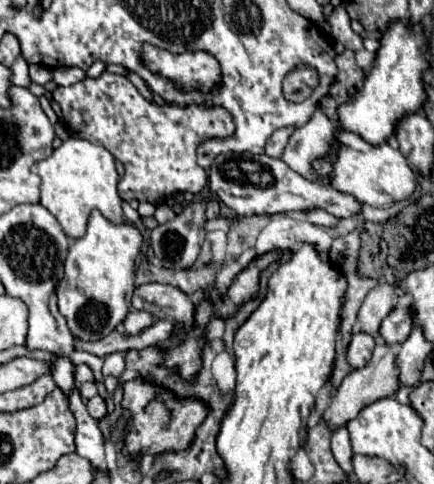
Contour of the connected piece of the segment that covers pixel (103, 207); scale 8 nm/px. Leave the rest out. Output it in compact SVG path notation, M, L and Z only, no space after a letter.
M69 137L61 147L53 149L47 159L37 161L31 171L41 177L41 205L59 221L69 237L77 239L85 235L85 225L93 207L97 207L109 221L123 221L121 197L117 193L119 173L113 155L105 147L87 139Z

